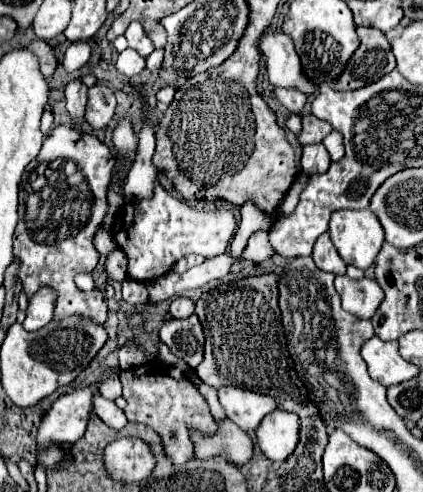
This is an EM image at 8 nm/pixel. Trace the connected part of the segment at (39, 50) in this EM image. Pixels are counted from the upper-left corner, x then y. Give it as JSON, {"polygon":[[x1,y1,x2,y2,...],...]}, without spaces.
{"polygon":[[35,39,35,41,31,41,31,43,27,45,27,49,29,49,33,55,39,57,39,65,41,65,43,77,51,77,51,73,53,73,55,67,57,67,57,59,55,59,55,55,53,55,51,45,45,43,45,41,41,41,41,39]]}

